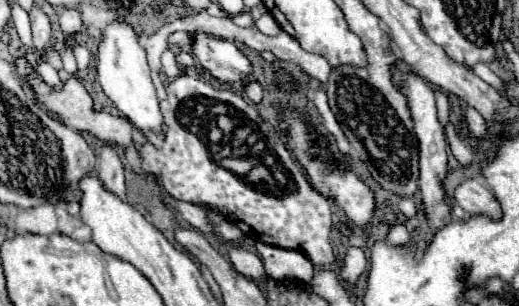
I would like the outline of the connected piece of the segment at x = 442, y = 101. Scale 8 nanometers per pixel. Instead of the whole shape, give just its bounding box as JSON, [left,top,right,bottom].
[436,91,450,125]

